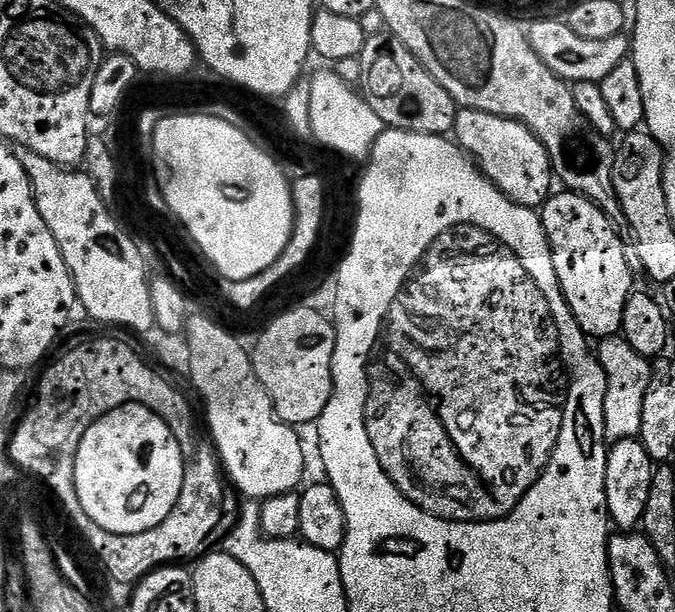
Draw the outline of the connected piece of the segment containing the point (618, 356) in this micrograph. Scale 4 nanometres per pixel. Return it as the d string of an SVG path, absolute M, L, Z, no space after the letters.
M620 334L601 339L599 344L600 365L606 374L604 438L609 442L637 439L642 430L642 402L646 402L652 373L649 357L638 354L638 350L634 350L634 346L630 346L630 342L626 342Z

